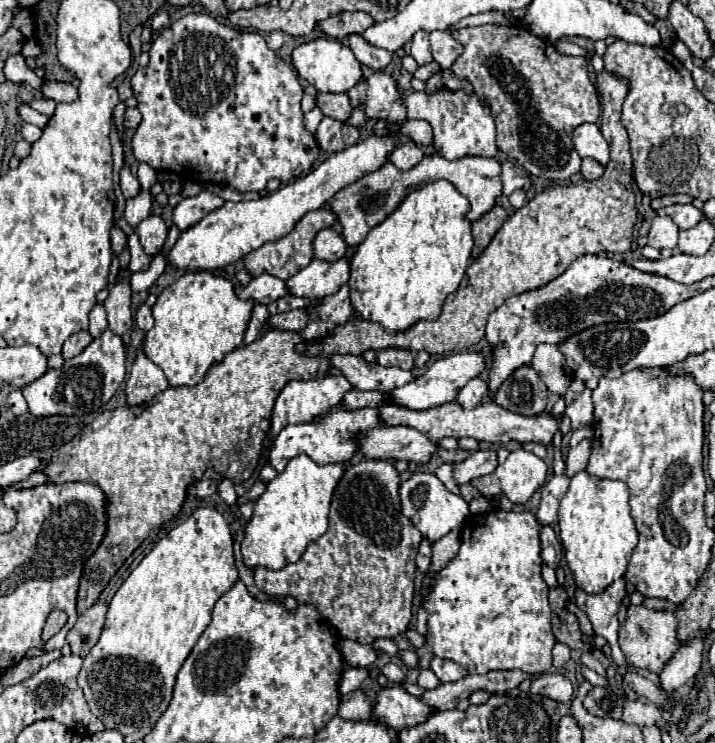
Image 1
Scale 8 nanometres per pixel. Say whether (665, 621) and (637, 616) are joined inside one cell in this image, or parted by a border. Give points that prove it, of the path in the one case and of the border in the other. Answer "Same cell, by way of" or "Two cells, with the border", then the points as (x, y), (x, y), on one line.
Same cell, by way of (651, 621)

